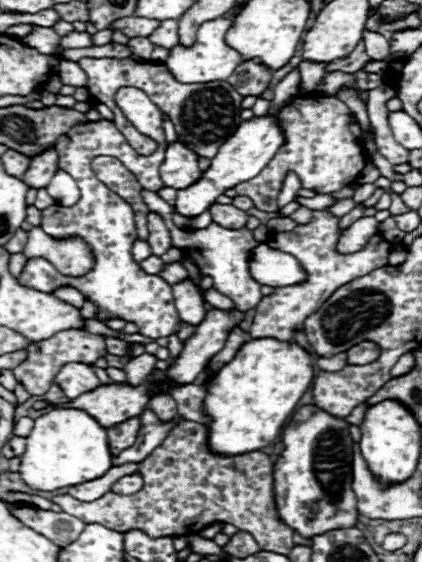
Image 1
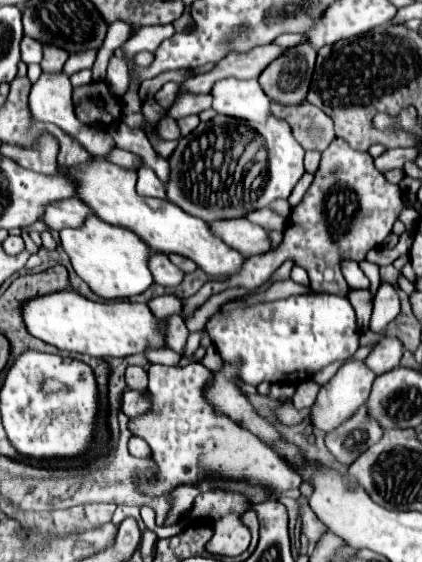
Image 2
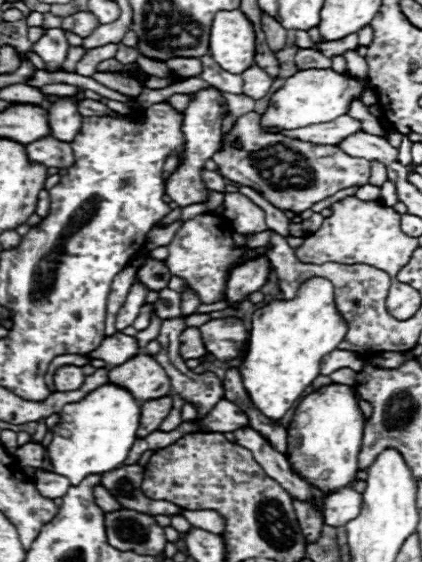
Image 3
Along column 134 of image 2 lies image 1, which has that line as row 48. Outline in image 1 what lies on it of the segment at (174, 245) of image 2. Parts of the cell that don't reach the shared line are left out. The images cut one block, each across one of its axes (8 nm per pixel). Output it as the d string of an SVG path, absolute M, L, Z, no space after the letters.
M216 18L212 22L204 22L196 32L196 42L192 48L174 46L170 50L168 62L164 62L164 64L170 68L170 72L176 76L178 82L206 84L206 82L214 82L214 80L226 80L228 76L232 76L236 66L240 66L242 56L234 48L230 48L224 40L230 26L232 26L232 20L228 20L228 18Z

